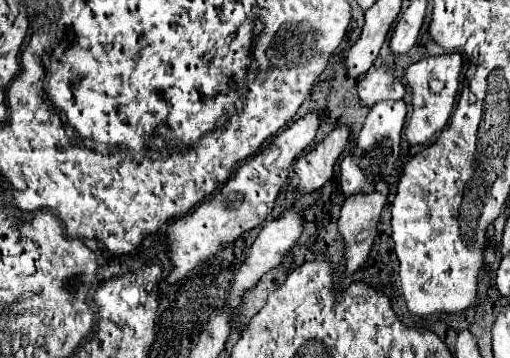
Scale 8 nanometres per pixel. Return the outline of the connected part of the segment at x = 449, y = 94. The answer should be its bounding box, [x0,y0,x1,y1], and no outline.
[403,53,463,145]

